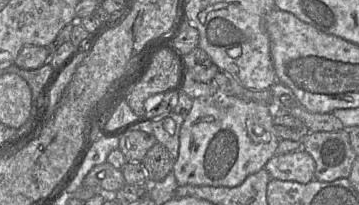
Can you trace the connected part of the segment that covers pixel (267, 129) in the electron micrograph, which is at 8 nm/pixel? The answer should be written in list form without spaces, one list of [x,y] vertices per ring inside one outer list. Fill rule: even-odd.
[[[222,92],[211,96],[193,99],[192,108],[184,118],[179,134],[179,154],[173,166],[178,185],[236,187],[247,176],[263,169],[266,163],[277,154],[279,138],[272,125],[268,104],[250,102]],[[259,124],[263,128],[262,142],[254,143],[250,139],[250,127]]]

